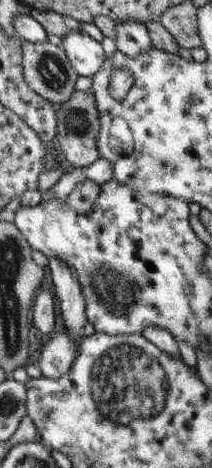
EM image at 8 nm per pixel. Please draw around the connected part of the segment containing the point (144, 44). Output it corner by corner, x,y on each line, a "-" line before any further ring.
123,21
116,25
115,43
117,51
135,59
135,56
151,48
147,27
137,21

